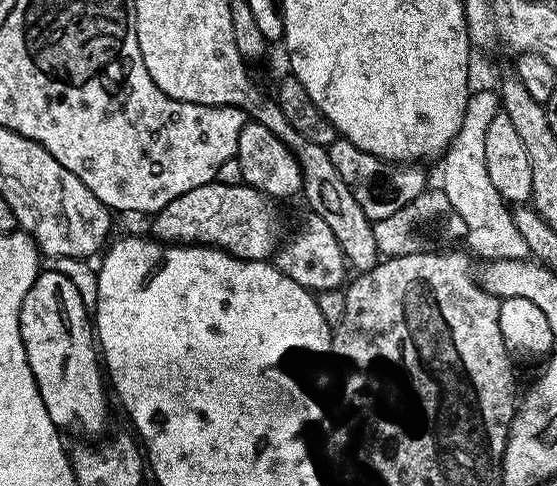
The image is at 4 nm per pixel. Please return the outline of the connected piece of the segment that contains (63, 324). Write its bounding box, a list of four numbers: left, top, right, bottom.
[19,267,109,438]

